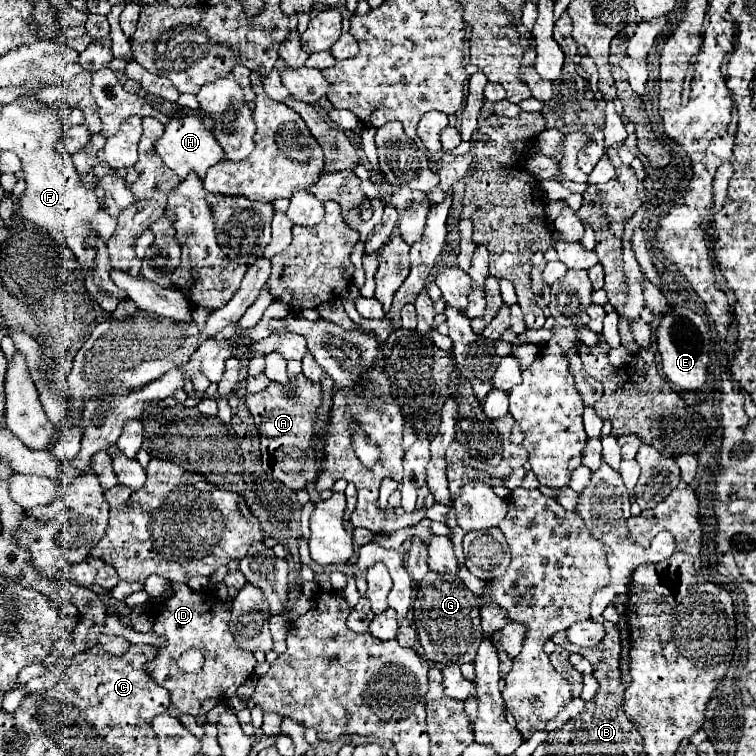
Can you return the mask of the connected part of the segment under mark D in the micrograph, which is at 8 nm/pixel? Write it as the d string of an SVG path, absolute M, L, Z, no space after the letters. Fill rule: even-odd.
M178 582L172 584L172 590L174 594L158 606L154 628L152 628L156 634L166 636L166 646L160 648L158 658L148 662L146 670L152 672L154 680L170 692L172 706L180 714L198 716L204 700L208 698L228 700L238 690L238 686L242 686L252 676L256 658L252 652L242 650L236 644L228 628L230 610L224 608L224 602L220 598L216 598L208 590L194 592L186 584L178 584ZM190 648L202 652L204 656L204 664L196 672L184 672L176 666L180 654L184 654Z

